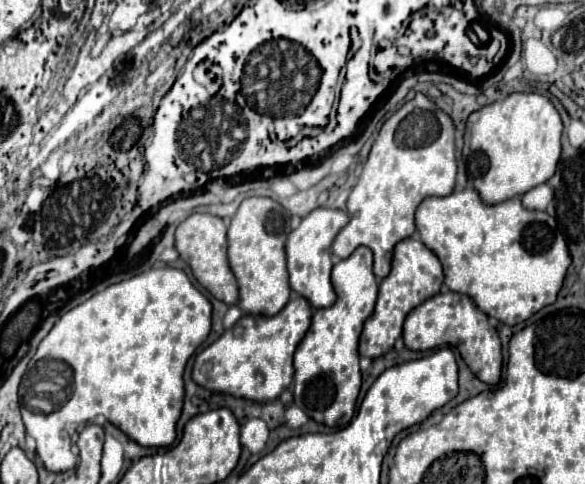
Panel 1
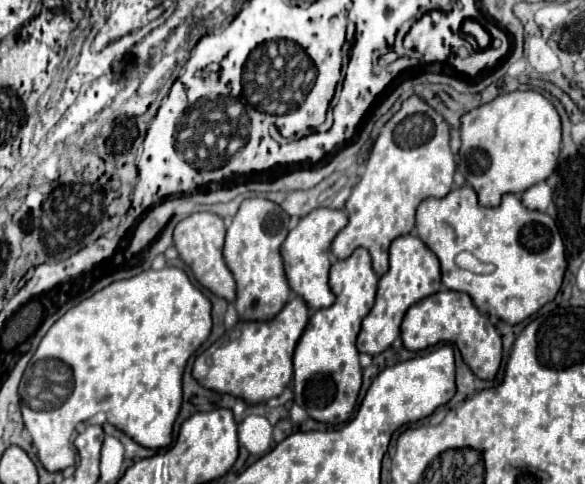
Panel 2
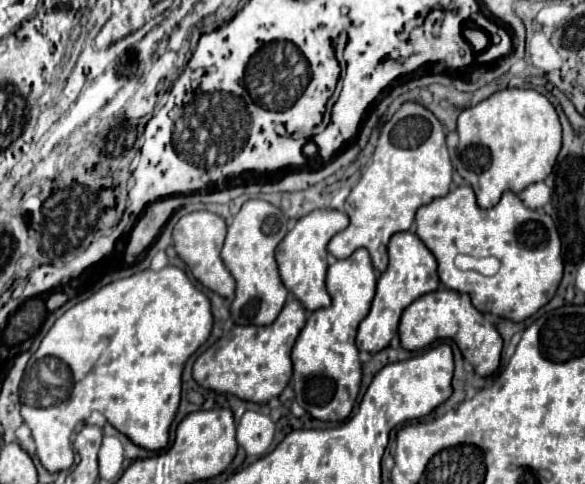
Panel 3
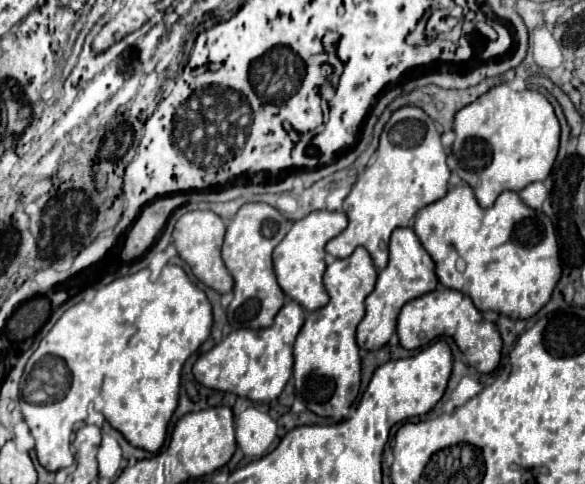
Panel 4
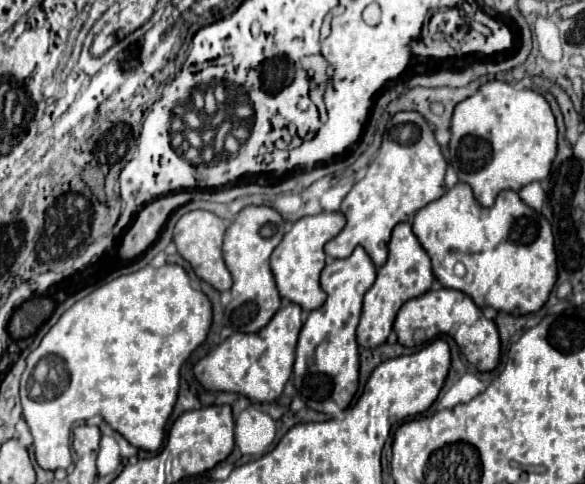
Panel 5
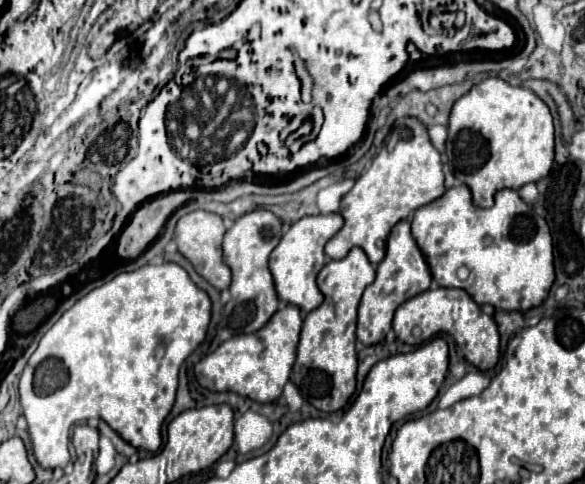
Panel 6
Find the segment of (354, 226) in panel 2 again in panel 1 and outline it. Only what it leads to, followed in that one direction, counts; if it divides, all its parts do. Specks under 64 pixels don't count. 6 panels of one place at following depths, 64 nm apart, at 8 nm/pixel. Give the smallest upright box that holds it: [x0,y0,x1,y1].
[332,94,456,278]

